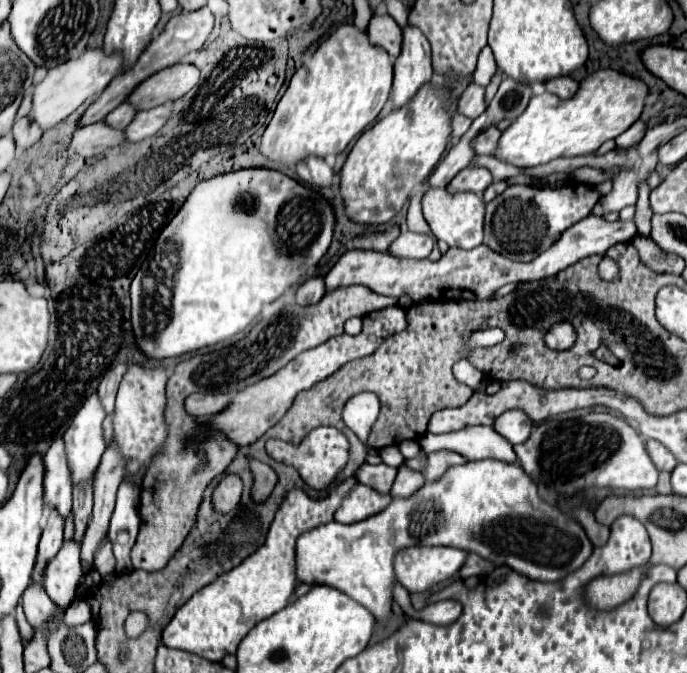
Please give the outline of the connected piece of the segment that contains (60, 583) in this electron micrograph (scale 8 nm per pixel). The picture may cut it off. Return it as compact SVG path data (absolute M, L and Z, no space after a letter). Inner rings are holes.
M71 540L63 544L61 552L49 562L49 568L45 570L47 596L63 610L69 608L69 604L77 594L81 576L83 570L79 564L79 546Z

